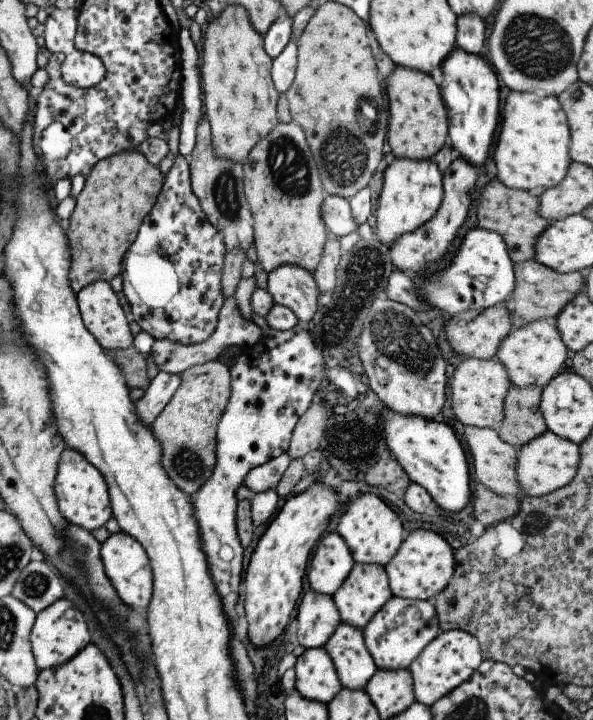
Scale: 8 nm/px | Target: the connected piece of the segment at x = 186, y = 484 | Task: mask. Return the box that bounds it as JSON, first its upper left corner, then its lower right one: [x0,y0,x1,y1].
[151,360,230,494]

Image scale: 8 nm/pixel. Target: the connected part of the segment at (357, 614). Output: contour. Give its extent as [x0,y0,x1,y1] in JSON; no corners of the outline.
[331,563,391,629]

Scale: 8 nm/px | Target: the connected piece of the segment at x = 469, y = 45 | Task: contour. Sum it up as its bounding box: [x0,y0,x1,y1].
[455,13,485,59]

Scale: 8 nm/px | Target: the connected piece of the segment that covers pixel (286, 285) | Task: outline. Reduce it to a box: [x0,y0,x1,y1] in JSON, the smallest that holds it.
[266,264,321,323]

